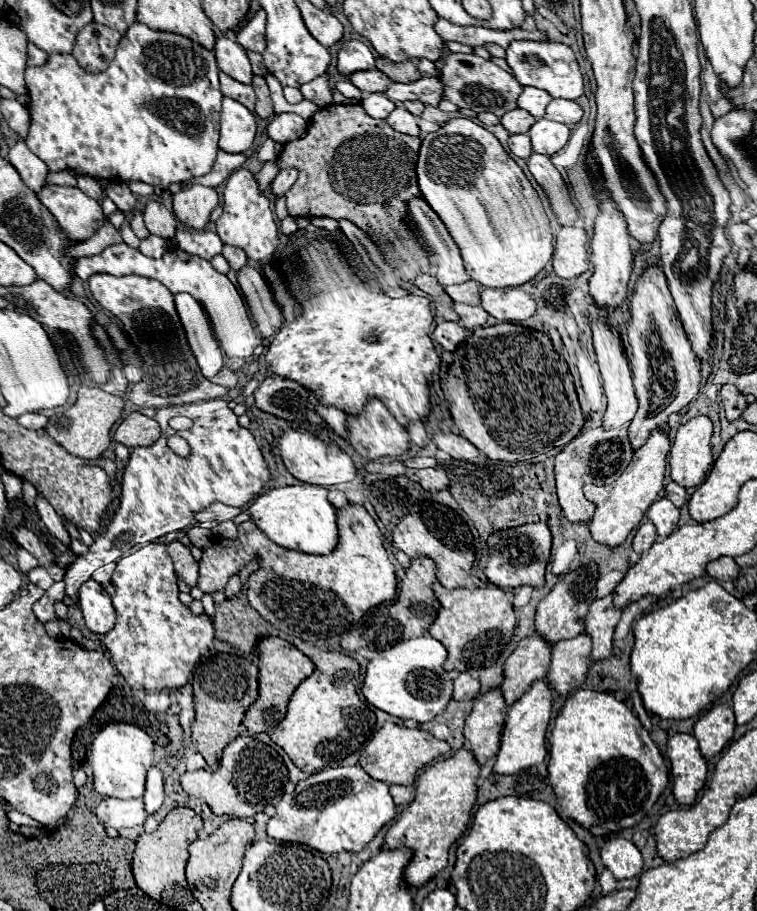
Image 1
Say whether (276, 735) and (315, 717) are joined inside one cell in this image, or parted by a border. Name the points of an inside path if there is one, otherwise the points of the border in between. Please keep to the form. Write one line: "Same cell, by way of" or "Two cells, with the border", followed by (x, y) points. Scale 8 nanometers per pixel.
Same cell, by way of (300, 731)

